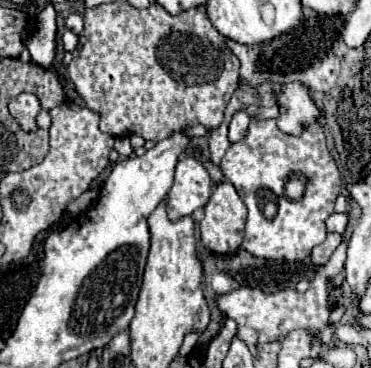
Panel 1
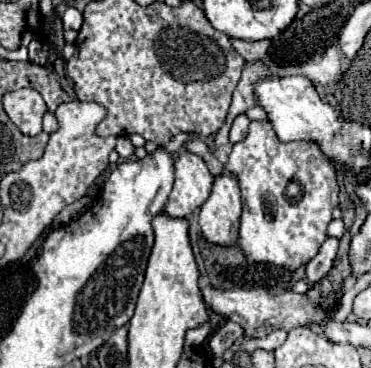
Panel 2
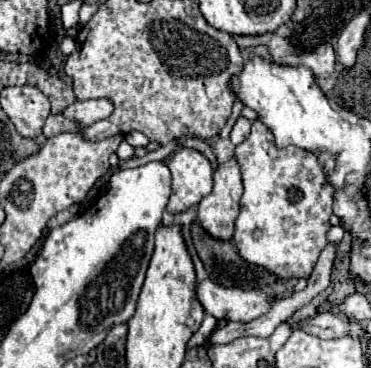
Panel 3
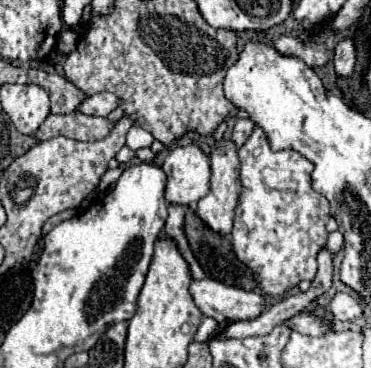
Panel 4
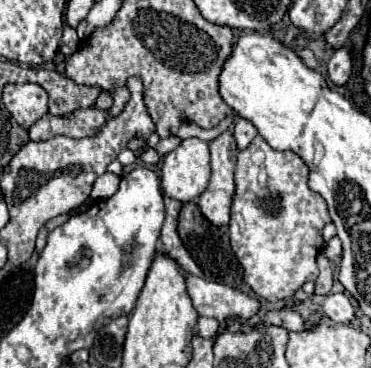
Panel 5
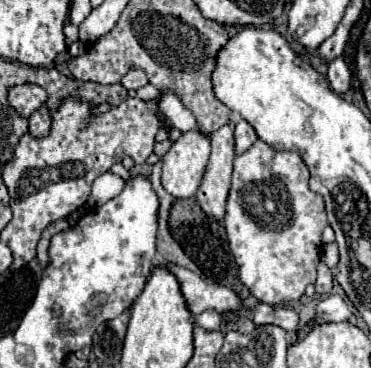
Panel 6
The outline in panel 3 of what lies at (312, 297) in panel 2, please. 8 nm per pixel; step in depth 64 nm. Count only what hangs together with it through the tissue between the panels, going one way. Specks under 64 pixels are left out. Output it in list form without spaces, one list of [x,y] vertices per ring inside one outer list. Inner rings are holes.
[[[208,278],[198,282],[196,296],[202,308],[216,320],[228,318],[234,322],[250,322],[270,310],[270,302],[264,292],[226,288]]]

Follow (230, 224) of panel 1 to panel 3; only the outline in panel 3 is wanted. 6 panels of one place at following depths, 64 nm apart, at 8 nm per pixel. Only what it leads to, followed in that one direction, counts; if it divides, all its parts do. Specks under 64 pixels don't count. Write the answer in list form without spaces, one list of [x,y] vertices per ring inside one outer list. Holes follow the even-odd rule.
[[[236,158],[214,166],[214,188],[198,204],[198,222],[202,228],[220,240],[230,240],[234,232],[234,220],[240,210],[242,178]]]

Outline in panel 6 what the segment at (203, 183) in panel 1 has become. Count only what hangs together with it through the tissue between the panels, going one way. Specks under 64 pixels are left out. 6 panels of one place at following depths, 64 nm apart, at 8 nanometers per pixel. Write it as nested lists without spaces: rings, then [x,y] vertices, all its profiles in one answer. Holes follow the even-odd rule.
[[[200,130],[184,132],[162,158],[162,186],[174,198],[192,198],[210,156],[210,140]]]

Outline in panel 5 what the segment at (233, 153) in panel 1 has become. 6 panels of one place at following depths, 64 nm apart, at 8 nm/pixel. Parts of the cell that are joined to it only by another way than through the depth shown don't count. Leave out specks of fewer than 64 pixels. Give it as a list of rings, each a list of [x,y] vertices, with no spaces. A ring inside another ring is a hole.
[[[256,136],[246,150],[238,152],[238,164],[234,172],[236,192],[232,200],[228,236],[230,236],[232,252],[244,270],[244,282],[254,290],[254,294],[260,300],[266,300],[266,302],[288,300],[306,282],[316,282],[316,276],[318,276],[316,256],[318,256],[318,250],[322,250],[324,246],[322,228],[330,222],[330,216],[328,216],[324,198],[308,188],[308,172],[310,170],[300,156],[296,156],[294,152],[278,152],[270,148],[262,136]],[[268,196],[280,198],[282,208],[276,214],[272,214],[264,206],[264,200]]]

